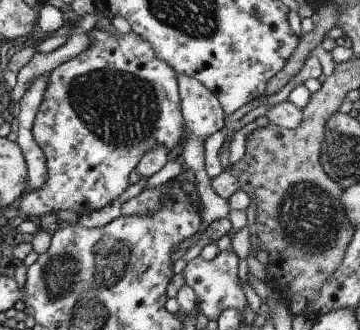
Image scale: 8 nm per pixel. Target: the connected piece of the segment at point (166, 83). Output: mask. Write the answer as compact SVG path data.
M91 31L97 36L96 44L91 43L88 49L81 51L74 58L70 58L64 64L57 66L52 72L48 73L48 86L45 88L42 102L38 107L34 121L32 121L31 135L33 141L38 145L41 153L44 155L45 165L47 168L47 179L42 188L31 189L27 187L26 191L20 196L20 201L17 203L17 214L22 219L28 217L40 217L46 213L56 213L57 211L73 211L78 214L78 217L83 214L88 214L91 211L102 209L102 207L112 203L128 185L128 175L130 171L136 168L138 161L142 158L145 152L154 148L157 144L161 144L167 151L170 147L180 144L184 139L186 131L183 129L183 120L180 112L179 94L177 91L176 73L166 63L160 61L152 52L151 46L139 36L136 36L132 31L124 35L116 33L117 37L110 37L104 31Z

